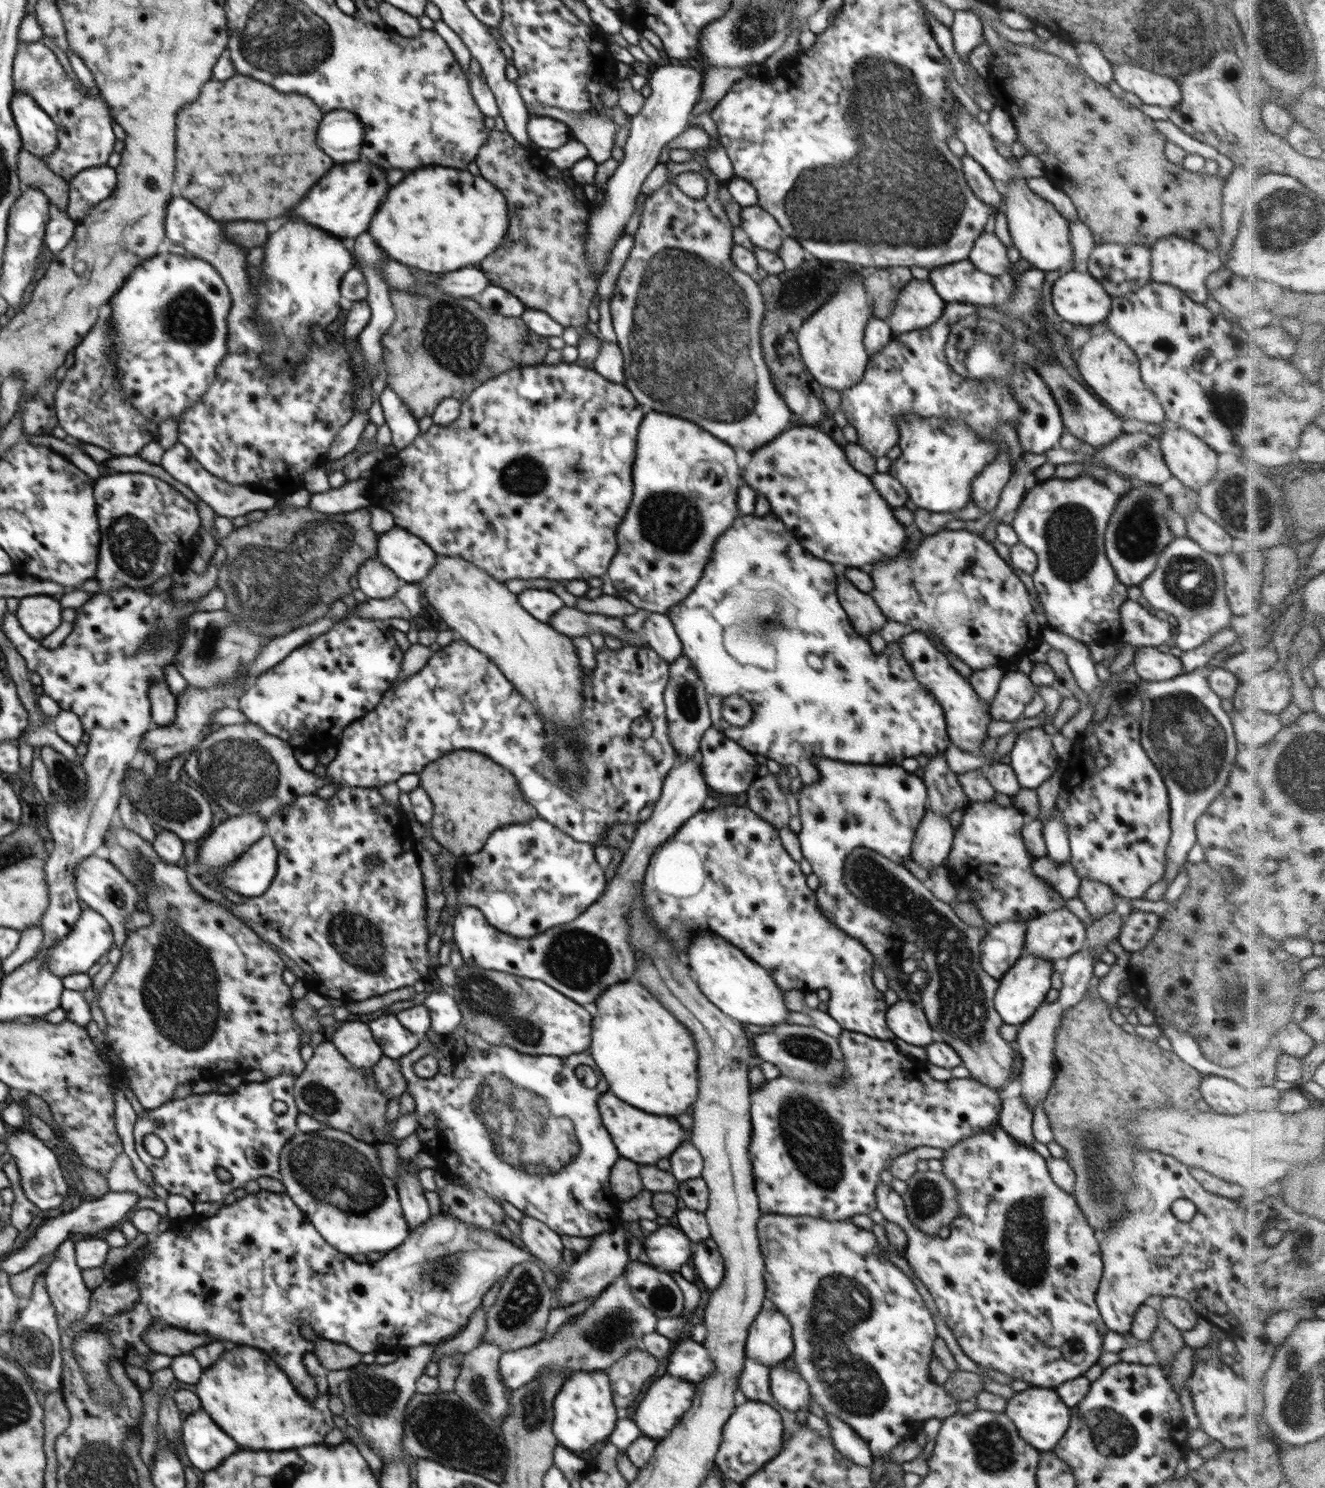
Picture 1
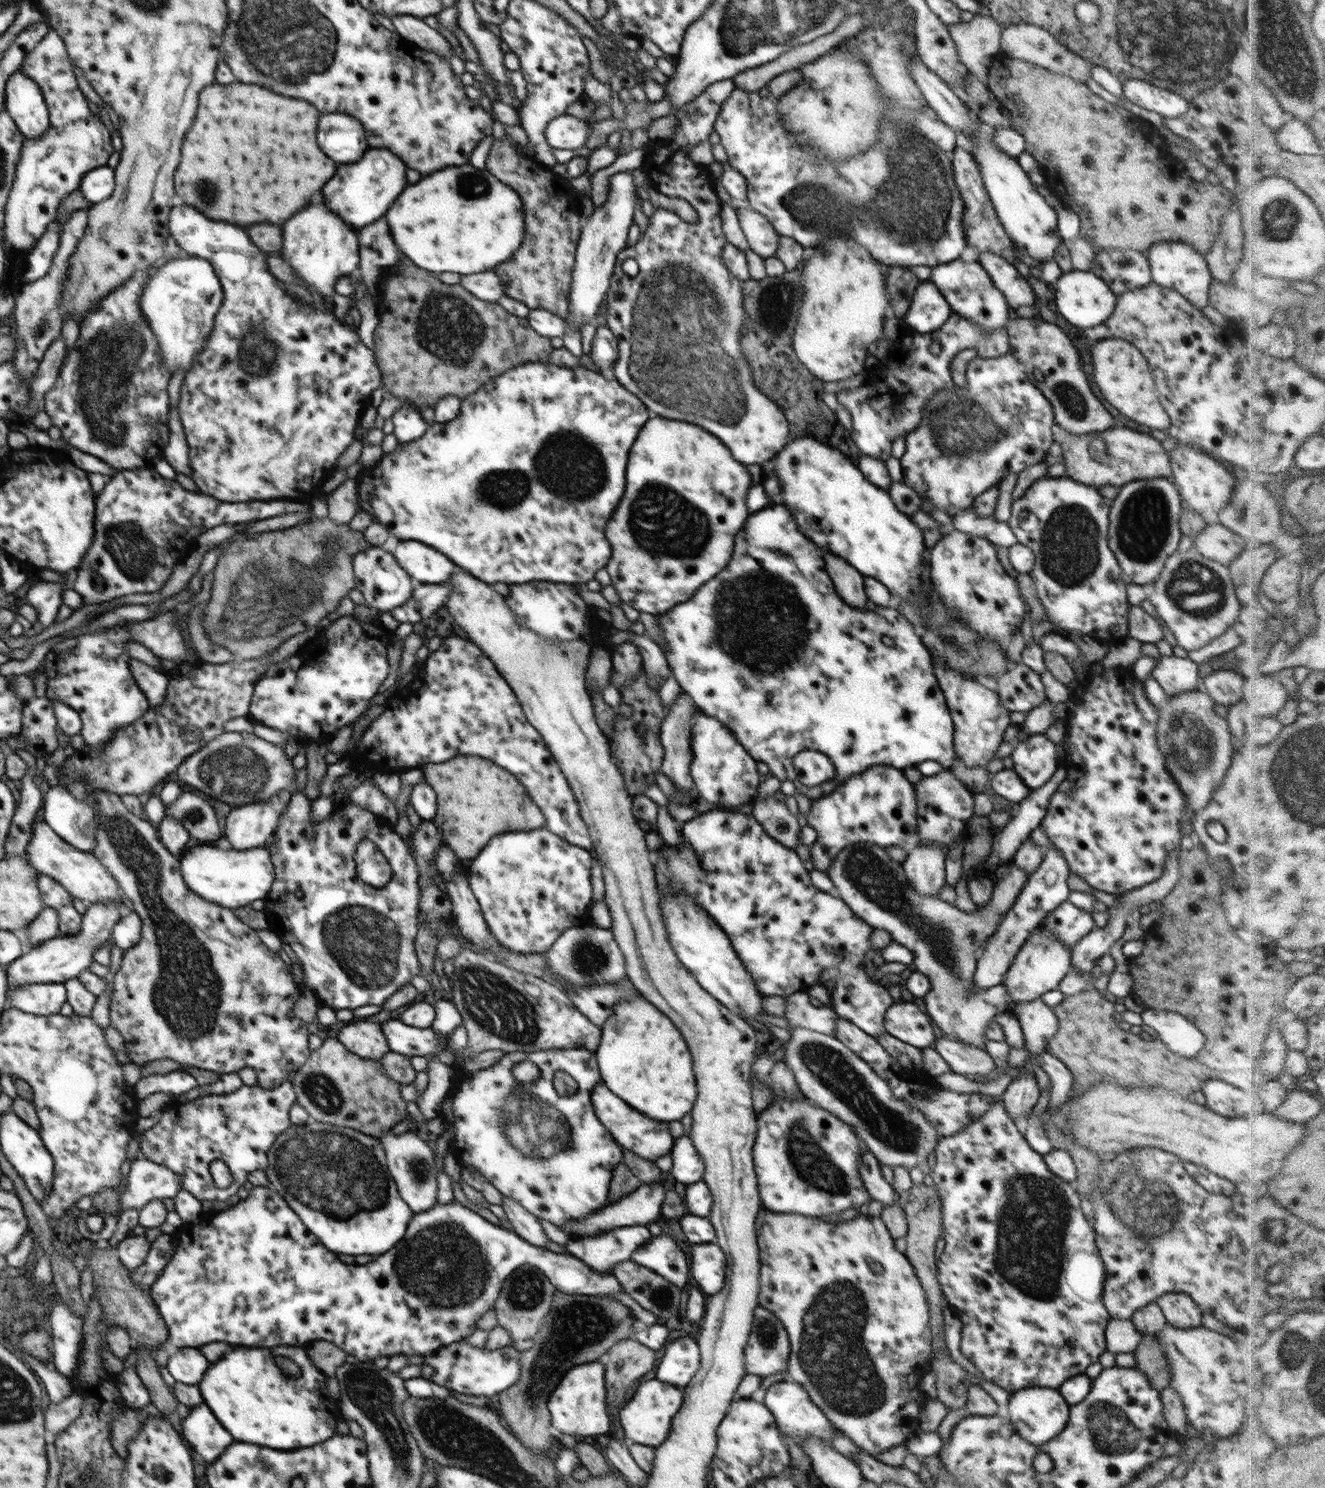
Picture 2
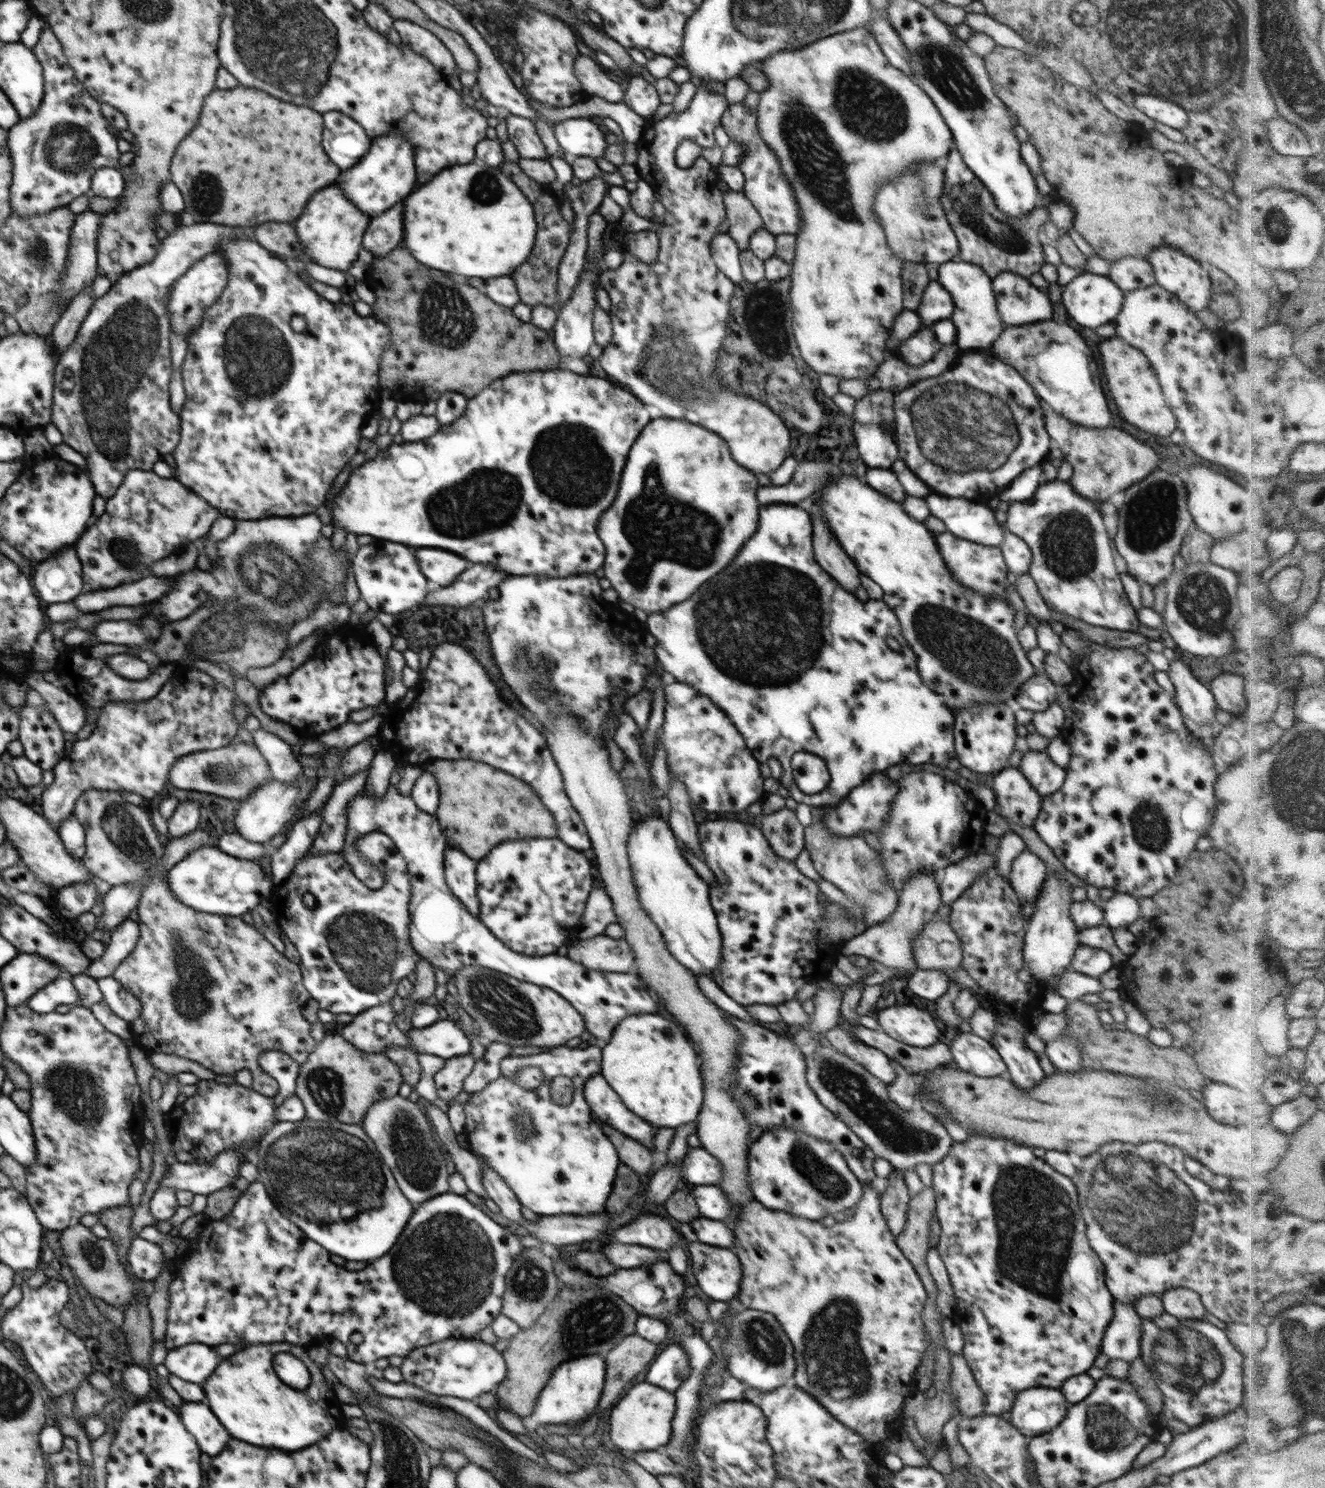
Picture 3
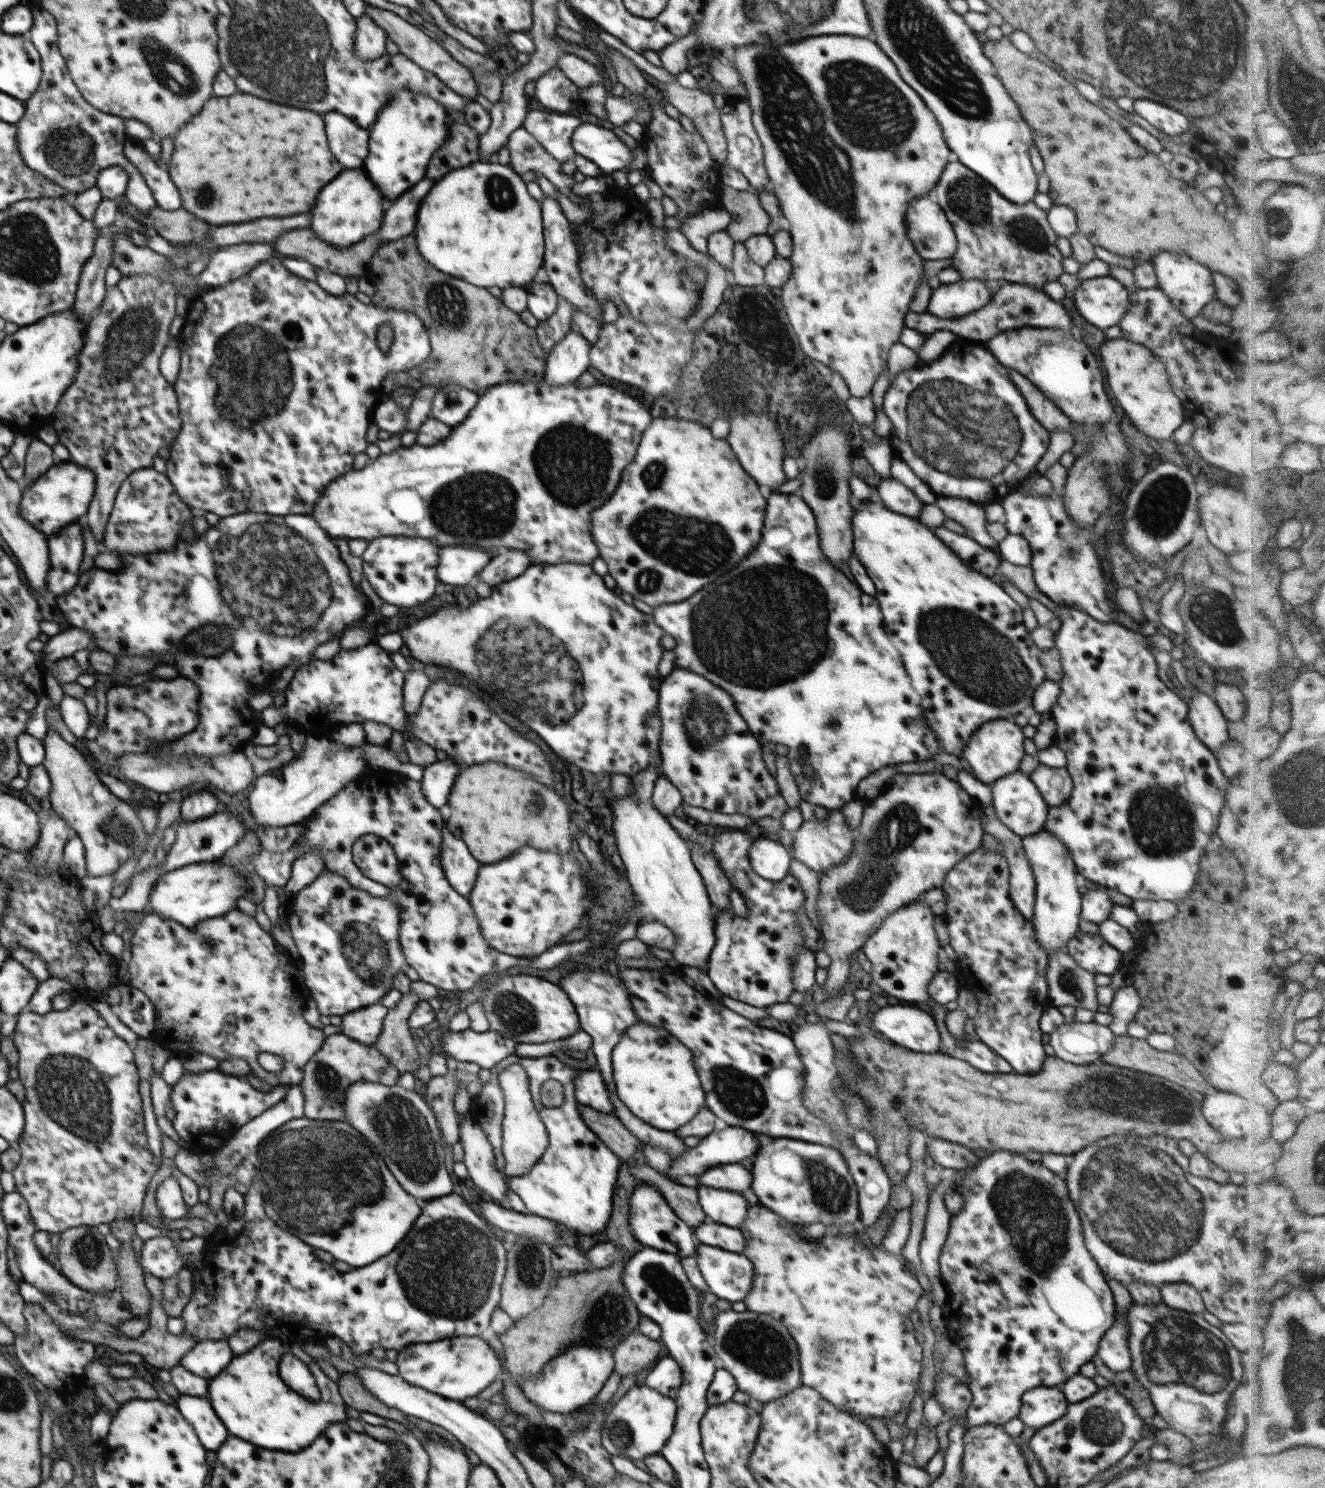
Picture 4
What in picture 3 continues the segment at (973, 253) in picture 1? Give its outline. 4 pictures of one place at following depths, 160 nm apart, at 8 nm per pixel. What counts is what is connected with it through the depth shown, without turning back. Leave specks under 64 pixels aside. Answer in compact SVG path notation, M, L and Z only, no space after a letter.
M1006 271L992 279L992 284L997 300L998 315L1005 326L1013 328L1052 318L1052 314L1054 314L1052 301L1046 292L1035 287L1029 279L1023 278L1015 272Z

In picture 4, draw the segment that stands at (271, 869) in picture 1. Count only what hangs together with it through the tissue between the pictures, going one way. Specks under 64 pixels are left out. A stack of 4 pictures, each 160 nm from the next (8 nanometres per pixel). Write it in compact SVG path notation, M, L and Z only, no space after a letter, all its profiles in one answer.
M220 859L196 862L159 876L149 894L148 909L164 918L191 927L200 920L228 914L232 909L238 908L237 900L241 897L247 898L248 893L254 893L248 879L231 865L222 865Z

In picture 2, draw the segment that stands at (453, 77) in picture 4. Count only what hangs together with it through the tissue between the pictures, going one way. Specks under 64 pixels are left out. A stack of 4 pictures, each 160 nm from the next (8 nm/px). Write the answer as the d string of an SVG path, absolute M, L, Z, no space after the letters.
M400 14L393 16L391 20L394 23L394 30L402 39L414 44L416 48L419 47L442 58L450 59L451 44L434 28L426 25L422 19L408 14Z

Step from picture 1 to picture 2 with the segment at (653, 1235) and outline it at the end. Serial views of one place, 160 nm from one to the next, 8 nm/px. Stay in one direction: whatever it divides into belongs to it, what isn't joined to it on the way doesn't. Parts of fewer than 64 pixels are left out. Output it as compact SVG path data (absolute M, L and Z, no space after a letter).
M668 1234L652 1236L633 1252L631 1260L653 1270L676 1286L683 1288L687 1284L688 1260L684 1251Z

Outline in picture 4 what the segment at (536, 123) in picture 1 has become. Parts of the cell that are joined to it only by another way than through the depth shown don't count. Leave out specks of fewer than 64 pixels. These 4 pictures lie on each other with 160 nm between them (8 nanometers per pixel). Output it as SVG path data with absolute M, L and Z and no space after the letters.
M584 122L571 136L575 155L597 165L605 173L628 169L632 163L631 149L614 132L599 125Z

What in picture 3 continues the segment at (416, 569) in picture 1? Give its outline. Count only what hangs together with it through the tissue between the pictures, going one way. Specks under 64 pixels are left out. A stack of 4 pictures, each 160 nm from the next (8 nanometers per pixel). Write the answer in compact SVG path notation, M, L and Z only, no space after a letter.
M416 548L418 566L424 578L442 587L450 586L468 569L468 559L439 548Z

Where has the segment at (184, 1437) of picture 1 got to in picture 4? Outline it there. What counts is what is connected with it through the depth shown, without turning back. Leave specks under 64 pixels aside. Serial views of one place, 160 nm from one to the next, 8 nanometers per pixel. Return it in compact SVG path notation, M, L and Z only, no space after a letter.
M179 1394L176 1398L177 1409L192 1425L199 1441L209 1452L217 1451L228 1438L228 1430L222 1420L214 1414L208 1397Z

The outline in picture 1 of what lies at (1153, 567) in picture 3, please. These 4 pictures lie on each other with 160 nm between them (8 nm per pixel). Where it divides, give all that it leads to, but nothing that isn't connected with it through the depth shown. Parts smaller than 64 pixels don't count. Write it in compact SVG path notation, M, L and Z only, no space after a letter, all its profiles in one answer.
M1151 483L1134 487L1121 498L1106 528L1105 551L1118 581L1127 587L1138 587L1154 573L1156 558L1172 542L1174 535L1166 520L1171 500L1159 486Z

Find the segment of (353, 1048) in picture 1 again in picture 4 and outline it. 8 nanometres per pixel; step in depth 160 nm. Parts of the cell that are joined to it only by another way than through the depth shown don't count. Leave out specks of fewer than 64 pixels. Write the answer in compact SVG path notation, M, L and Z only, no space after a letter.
M382 1003L350 1012L342 1016L341 1032L364 1046L373 1046L382 1032L388 1012L389 1009L385 1008Z

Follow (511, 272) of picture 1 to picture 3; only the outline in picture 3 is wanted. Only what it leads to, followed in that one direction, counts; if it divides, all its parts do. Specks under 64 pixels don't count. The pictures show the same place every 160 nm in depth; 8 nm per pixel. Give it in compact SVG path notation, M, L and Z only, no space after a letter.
M504 158L504 162L499 169L506 176L509 176L510 180L513 180L518 185L518 188L521 188L524 196L532 203L535 219L537 220L537 238L535 238L533 251L529 254L529 258L510 276L515 282L518 296L520 296L520 303L526 304L531 308L538 306L538 304L544 304L553 309L560 308L556 307L558 267L569 245L569 235L571 234L569 224L560 213L562 202L552 195L548 184L532 181L520 169L518 163L510 163Z

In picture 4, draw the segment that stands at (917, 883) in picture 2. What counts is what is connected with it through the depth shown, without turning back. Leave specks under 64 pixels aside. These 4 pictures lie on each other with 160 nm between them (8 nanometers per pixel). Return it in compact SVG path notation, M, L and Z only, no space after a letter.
M918 898L886 918L880 928L866 939L860 950L872 962L870 973L872 981L880 986L887 996L902 1001L910 1000L910 1002L928 1004L932 1007L935 1024L940 1032L941 1048L939 1052L954 1058L961 1058L963 1050L958 1048L946 1027L948 1014L946 1006L941 1006L928 996L928 985L939 972L938 952L940 952L941 946L936 931L934 931L935 918L937 917L931 908Z

